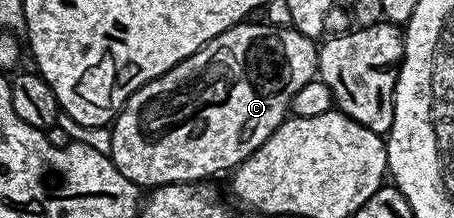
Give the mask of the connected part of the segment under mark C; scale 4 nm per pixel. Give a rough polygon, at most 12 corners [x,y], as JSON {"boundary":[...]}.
{"boundary":[[235,24],[124,102],[140,189],[238,168],[316,79],[316,41]]}

